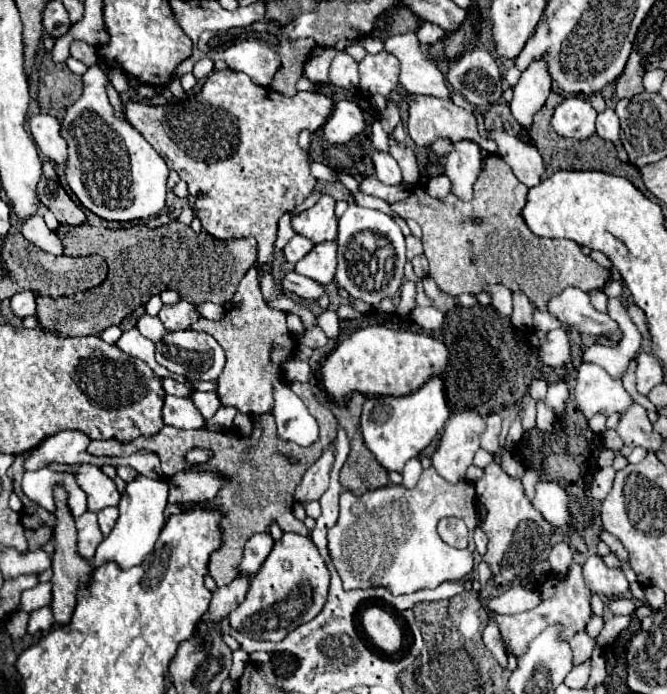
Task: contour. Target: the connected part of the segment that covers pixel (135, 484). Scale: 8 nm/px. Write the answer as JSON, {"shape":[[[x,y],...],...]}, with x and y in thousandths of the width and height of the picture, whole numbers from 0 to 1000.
{"shape":[[[208,684],[208,690],[190,696],[190,705],[178,725],[178,748],[169,759],[169,765],[154,777],[154,782],[145,788],[136,814],[145,820],[157,811],[175,811],[181,820],[196,820],[202,814],[211,814],[220,797],[229,794],[232,780],[247,756],[247,728],[253,716],[253,699],[241,690],[220,690]]]}

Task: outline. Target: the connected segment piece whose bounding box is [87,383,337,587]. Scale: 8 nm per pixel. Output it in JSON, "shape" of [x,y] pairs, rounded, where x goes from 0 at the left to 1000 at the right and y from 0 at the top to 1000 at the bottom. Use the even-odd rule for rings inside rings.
{"shape":[[[436,552],[436,563],[460,584],[463,595],[475,604],[478,610],[478,633],[472,635],[472,641],[463,641],[460,647],[454,647],[451,641],[442,641],[442,638],[433,638],[433,635],[418,635],[415,630],[406,630],[406,615],[403,612],[403,595],[394,595],[394,598],[382,598],[376,595],[376,607],[379,607],[379,618],[373,627],[358,627],[352,621],[310,621],[310,618],[292,618],[292,621],[274,621],[274,618],[262,618],[262,615],[244,615],[241,624],[235,630],[214,630],[208,628],[193,638],[172,638],[172,635],[136,635],[130,644],[130,650],[136,656],[157,656],[157,659],[187,659],[193,657],[208,648],[219,648],[231,651],[238,661],[241,661],[241,670],[244,670],[244,684],[253,684],[259,687],[262,682],[268,679],[277,679],[280,676],[280,667],[274,664],[274,656],[277,650],[283,650],[286,644],[292,641],[304,641],[304,644],[316,644],[319,647],[319,664],[307,670],[307,679],[325,679],[334,690],[337,690],[337,699],[328,705],[328,710],[313,719],[307,725],[310,733],[328,733],[331,736],[331,751],[328,751],[328,762],[331,762],[331,788],[325,794],[319,794],[313,807],[313,829],[322,834],[327,846],[343,841],[349,831],[352,831],[352,814],[361,808],[361,800],[364,800],[364,788],[370,782],[370,777],[382,768],[397,768],[403,762],[403,756],[409,751],[415,751],[415,756],[421,759],[424,768],[448,768],[448,771],[457,771],[463,774],[463,765],[460,759],[454,756],[454,751],[445,751],[439,745],[439,707],[445,702],[445,696],[451,693],[454,682],[460,679],[463,670],[469,670],[484,647],[505,630],[505,604],[502,598],[496,595],[496,589],[478,578],[478,572],[469,566],[466,555],[463,552]],[[433,656],[445,659],[445,667],[433,667]]]}

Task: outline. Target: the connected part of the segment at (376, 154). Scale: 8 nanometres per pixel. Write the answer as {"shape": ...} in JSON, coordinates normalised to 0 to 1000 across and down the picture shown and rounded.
{"shape":[[[559,215],[556,229],[559,229],[559,238],[562,238],[562,255],[571,264],[577,264],[577,267],[601,267],[601,261],[604,261],[601,244],[598,244],[595,232],[583,220]]]}

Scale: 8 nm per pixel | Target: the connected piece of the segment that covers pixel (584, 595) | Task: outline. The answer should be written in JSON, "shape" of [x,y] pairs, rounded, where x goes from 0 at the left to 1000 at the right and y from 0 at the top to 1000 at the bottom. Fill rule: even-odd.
{"shape":[[[856,811],[850,826],[847,829],[838,829],[838,831],[829,831],[829,829],[817,829],[805,849],[808,854],[808,872],[793,878],[793,880],[784,880],[784,883],[772,883],[772,886],[748,886],[742,880],[733,883],[733,892],[739,892],[748,903],[748,912],[751,912],[751,924],[754,924],[754,932],[760,941],[769,941],[772,947],[781,947],[793,927],[799,924],[799,918],[805,918],[817,903],[829,901],[829,898],[838,898],[841,901],[841,921],[844,924],[853,924],[862,912],[874,909],[877,901],[883,898],[889,880],[886,880],[886,857],[889,852],[880,849],[877,837],[874,837],[874,826],[871,826],[871,814],[865,811]]]}

